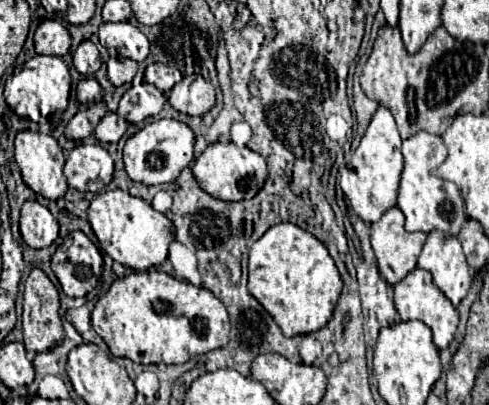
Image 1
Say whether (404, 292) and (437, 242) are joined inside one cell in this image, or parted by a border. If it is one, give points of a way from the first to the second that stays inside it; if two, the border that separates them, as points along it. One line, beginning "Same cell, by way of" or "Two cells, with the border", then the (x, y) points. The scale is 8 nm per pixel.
Two cells, with the border (417, 267), (424, 268), (433, 275), (433, 282), (437, 285), (437, 288), (456, 307)

